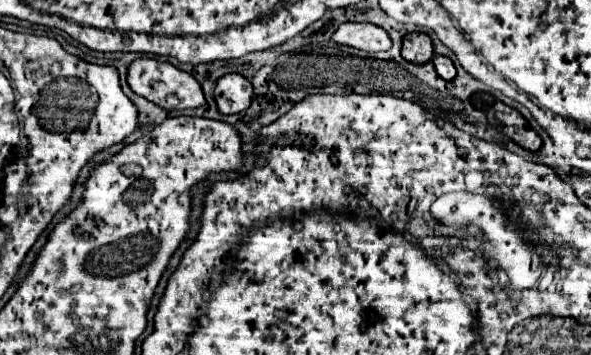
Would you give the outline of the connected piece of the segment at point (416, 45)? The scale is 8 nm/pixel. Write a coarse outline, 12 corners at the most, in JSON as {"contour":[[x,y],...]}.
{"contour":[[419,32],[403,38],[401,56],[413,64],[433,58],[433,44]]}

